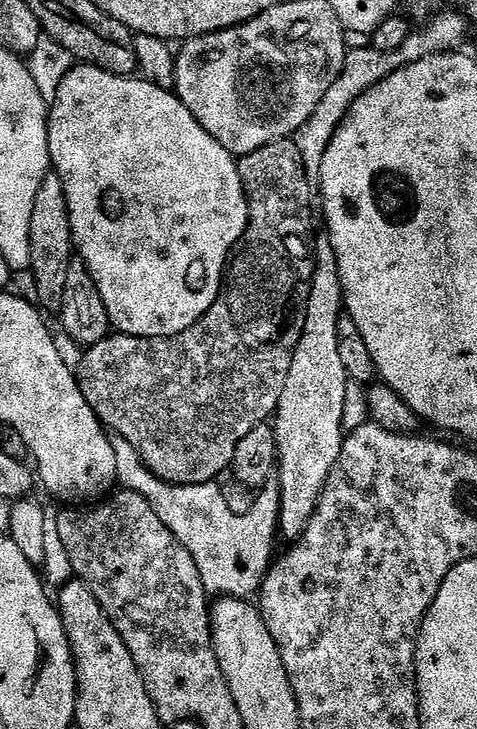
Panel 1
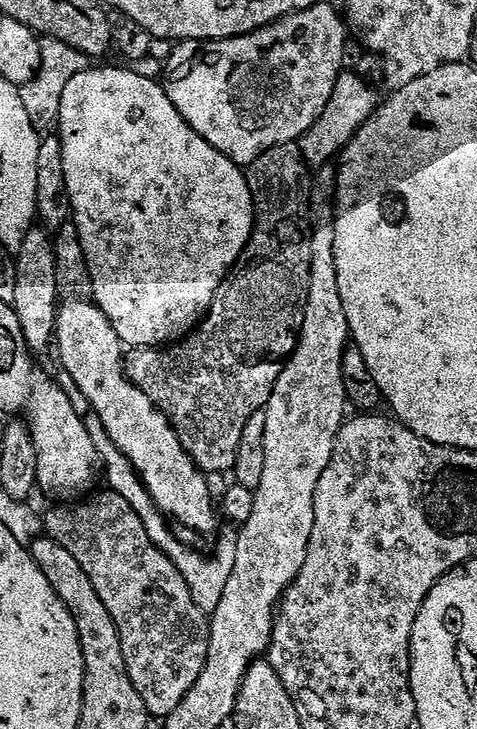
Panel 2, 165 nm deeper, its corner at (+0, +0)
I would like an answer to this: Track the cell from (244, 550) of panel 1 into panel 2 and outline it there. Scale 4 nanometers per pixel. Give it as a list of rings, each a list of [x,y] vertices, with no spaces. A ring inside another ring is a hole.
[[[91,412],[84,417],[84,425],[90,438],[94,439],[96,452],[99,453],[101,463],[106,468],[106,478],[108,480],[107,487],[120,497],[129,502],[135,513],[143,519],[143,525],[146,526],[146,532],[150,534],[151,541],[154,542],[159,549],[178,566],[178,570],[183,574],[184,581],[190,586],[190,594],[194,598],[194,606],[198,606],[198,610],[206,613],[212,613],[218,610],[218,602],[222,602],[222,594],[226,591],[226,582],[230,582],[230,574],[234,570],[234,558],[236,557],[236,537],[235,531],[228,532],[216,544],[216,553],[207,560],[204,556],[199,556],[196,552],[188,552],[185,556],[180,556],[180,544],[176,541],[175,536],[168,528],[169,521],[167,517],[160,511],[153,499],[150,498],[149,492],[140,480],[133,464],[116,446],[112,439],[105,432],[105,426],[98,415]]]

